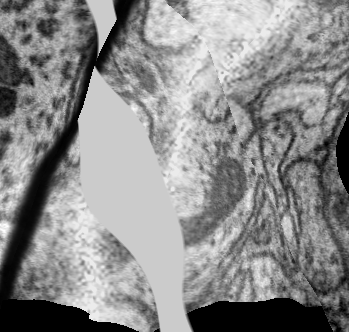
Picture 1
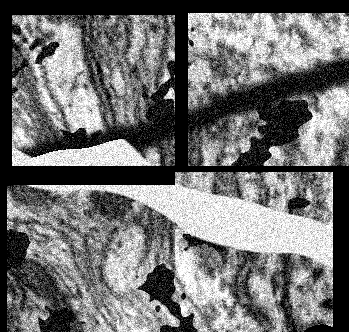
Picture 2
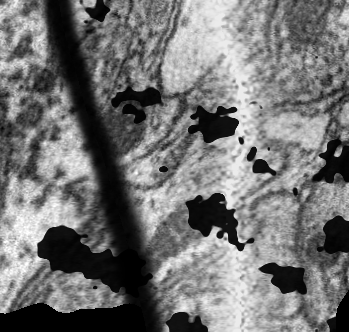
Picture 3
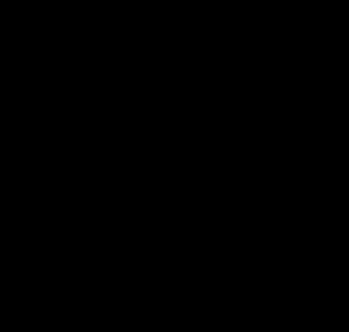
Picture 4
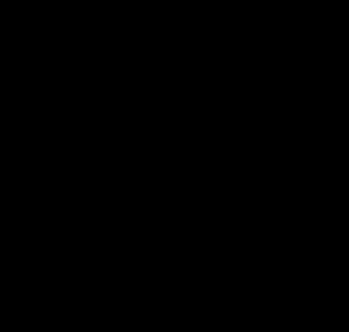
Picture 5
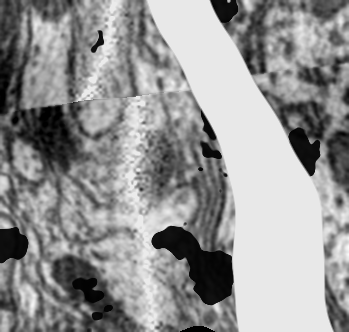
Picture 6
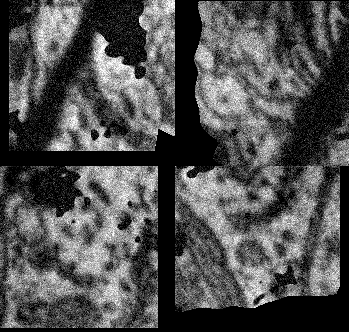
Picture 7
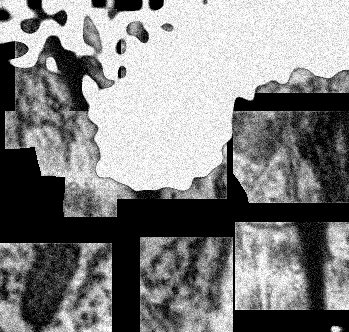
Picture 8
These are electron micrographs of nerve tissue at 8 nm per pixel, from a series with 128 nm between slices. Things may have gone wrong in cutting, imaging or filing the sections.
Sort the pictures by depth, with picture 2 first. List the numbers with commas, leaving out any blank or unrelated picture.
2, 7, 6, 8, 3, 1

